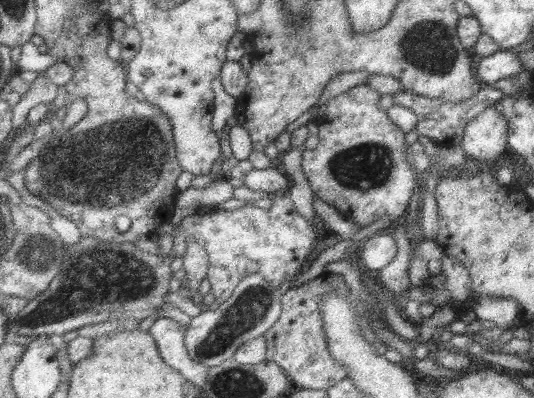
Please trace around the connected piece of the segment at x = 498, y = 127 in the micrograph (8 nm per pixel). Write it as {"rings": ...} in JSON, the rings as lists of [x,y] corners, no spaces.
{"rings":[[[487,106],[477,117],[468,121],[460,147],[468,159],[498,161],[507,152],[506,119],[494,108]]]}

